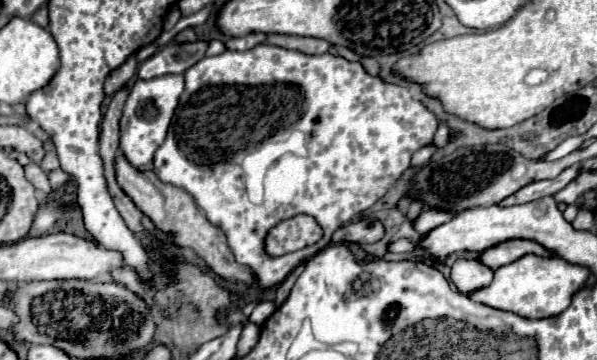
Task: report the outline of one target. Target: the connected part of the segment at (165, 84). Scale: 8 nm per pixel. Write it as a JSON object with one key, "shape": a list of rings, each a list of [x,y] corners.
{"shape":[[[161,75],[149,81],[139,79],[133,83],[123,107],[121,139],[119,139],[119,149],[133,167],[141,167],[153,161],[153,153],[165,139],[181,93],[183,93],[183,75]]]}

